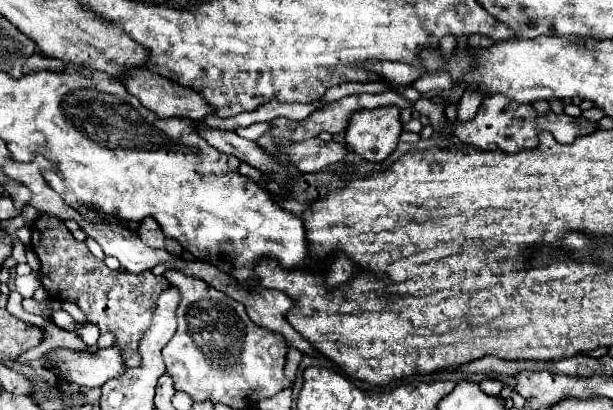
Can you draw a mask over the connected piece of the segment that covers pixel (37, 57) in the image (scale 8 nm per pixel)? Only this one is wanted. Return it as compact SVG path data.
M34 52L26 62L24 62L24 74L28 72L34 72L34 70L54 70L54 72L60 72L64 70L64 64L56 58L46 58L44 54L40 52Z

